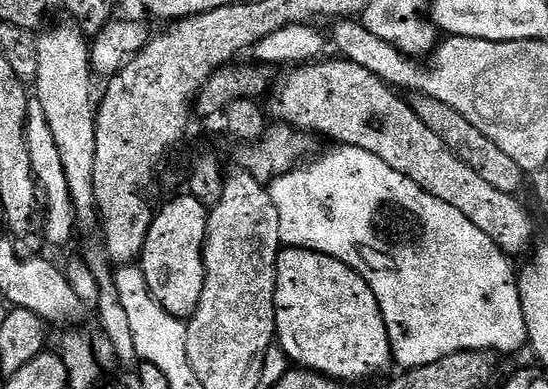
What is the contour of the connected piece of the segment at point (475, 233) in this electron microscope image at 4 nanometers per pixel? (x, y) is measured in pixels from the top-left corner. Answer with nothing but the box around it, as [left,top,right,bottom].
[267,145,529,370]

